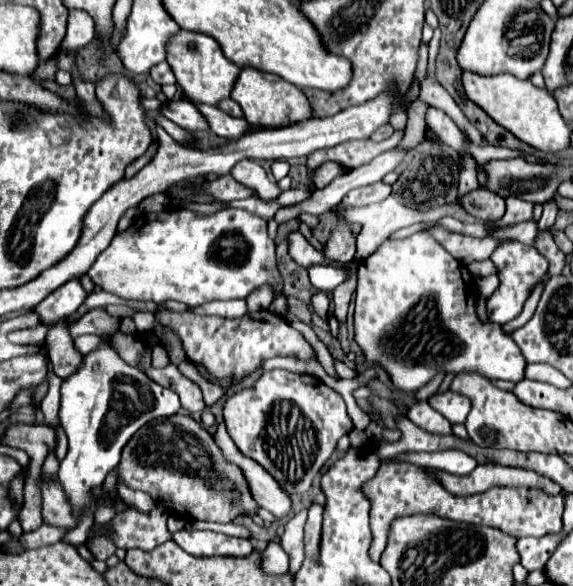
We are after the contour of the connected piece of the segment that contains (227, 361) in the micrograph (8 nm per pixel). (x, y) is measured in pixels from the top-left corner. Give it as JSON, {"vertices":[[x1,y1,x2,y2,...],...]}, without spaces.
{"vertices":[[269,310,249,312,241,318,195,316,191,312,163,312,157,314,157,320,173,328,181,336,187,358,197,366,205,366,213,380,231,378,233,382,241,382,245,376,257,370,263,360,281,354,291,354,291,358,303,362,317,360,315,350,303,338,303,334,295,330,283,316,273,314]]}

